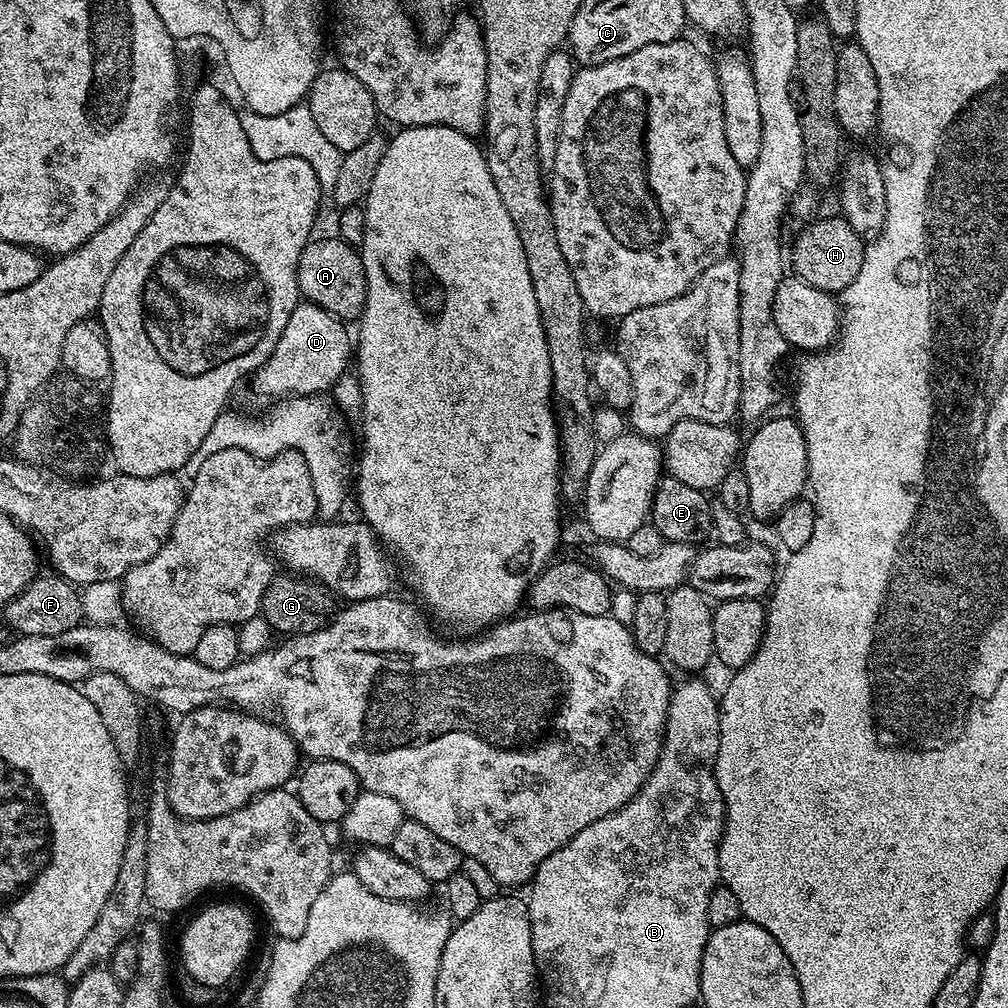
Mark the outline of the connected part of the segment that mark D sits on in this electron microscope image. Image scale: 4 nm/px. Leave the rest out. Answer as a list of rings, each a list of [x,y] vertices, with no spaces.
[[[297,304],[282,338],[274,346],[270,358],[251,377],[252,388],[260,396],[315,396],[331,389],[338,378],[349,371],[354,356],[354,340],[348,337],[345,321],[322,310],[322,306]]]

